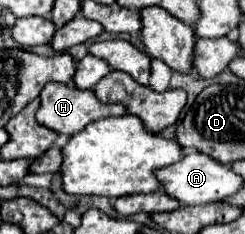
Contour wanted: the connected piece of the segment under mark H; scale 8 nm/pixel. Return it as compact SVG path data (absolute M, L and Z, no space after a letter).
M47 83L41 91L41 107L37 111L37 119L45 127L71 137L77 131L85 129L85 125L89 125L91 121L97 121L109 115L123 115L125 111L127 109L121 103L101 103L91 89L77 89L73 85L63 85L63 83Z

